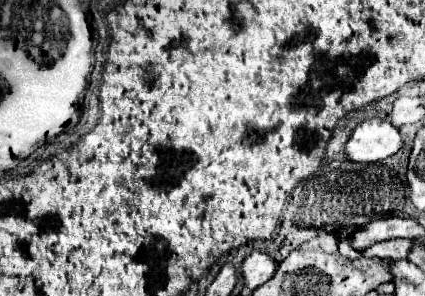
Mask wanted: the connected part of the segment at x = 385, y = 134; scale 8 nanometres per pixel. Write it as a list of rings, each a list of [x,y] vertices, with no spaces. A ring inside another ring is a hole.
[[[370,118],[358,124],[344,146],[344,154],[350,162],[378,162],[396,154],[402,146],[400,132],[380,118]]]

